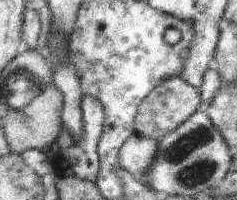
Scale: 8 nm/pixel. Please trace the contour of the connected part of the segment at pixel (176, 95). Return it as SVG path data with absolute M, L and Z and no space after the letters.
M179 76L168 77L161 80L157 87L139 104L137 115L134 119L134 131L140 136L160 140L176 127L179 127L186 119L193 115L201 103L199 91Z

